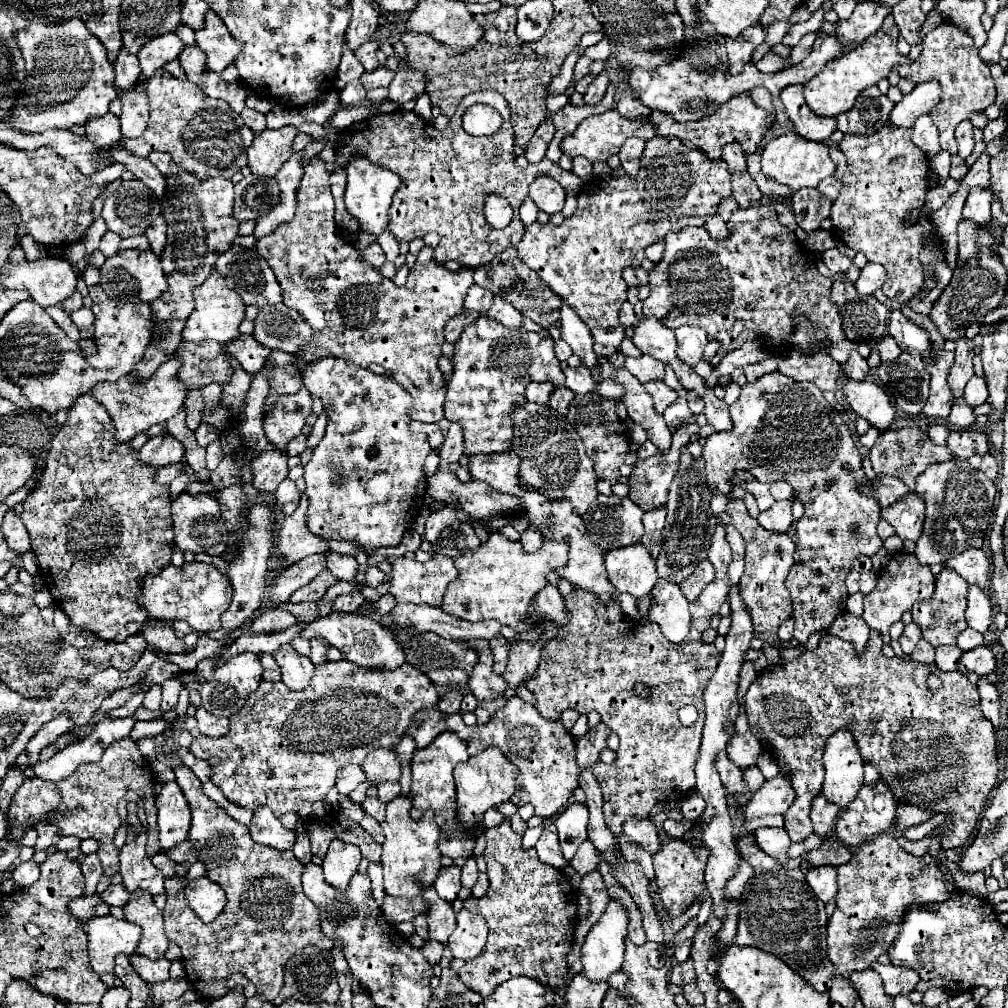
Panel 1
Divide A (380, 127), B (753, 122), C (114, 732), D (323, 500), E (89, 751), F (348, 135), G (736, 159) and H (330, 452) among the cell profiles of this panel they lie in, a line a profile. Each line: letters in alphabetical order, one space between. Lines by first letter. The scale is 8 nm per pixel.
A F
B
C E
D H
G

